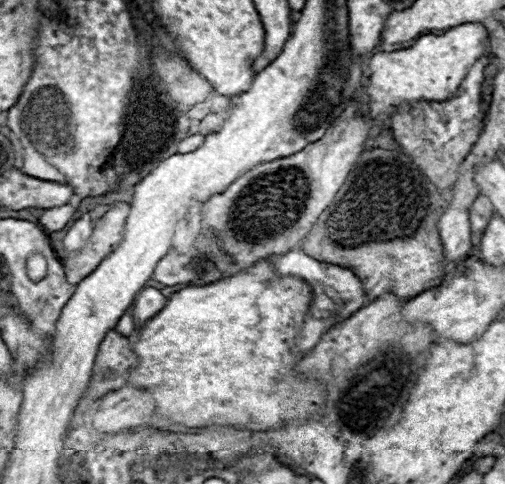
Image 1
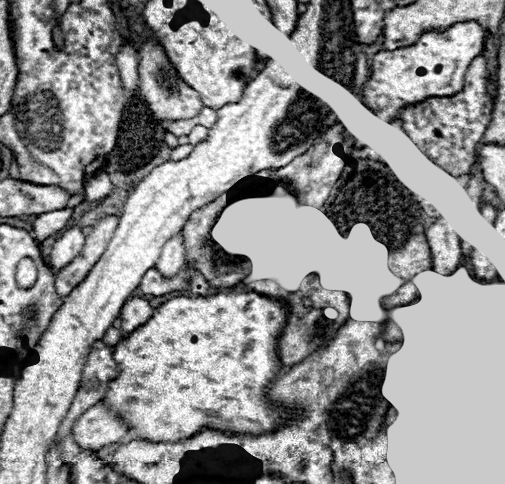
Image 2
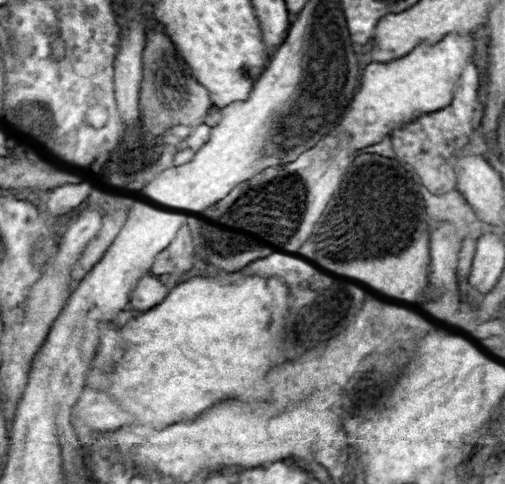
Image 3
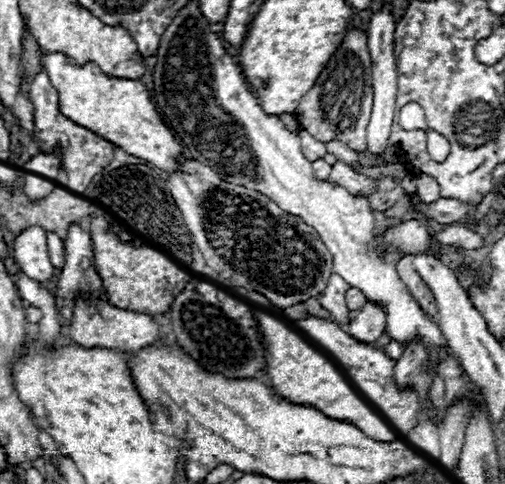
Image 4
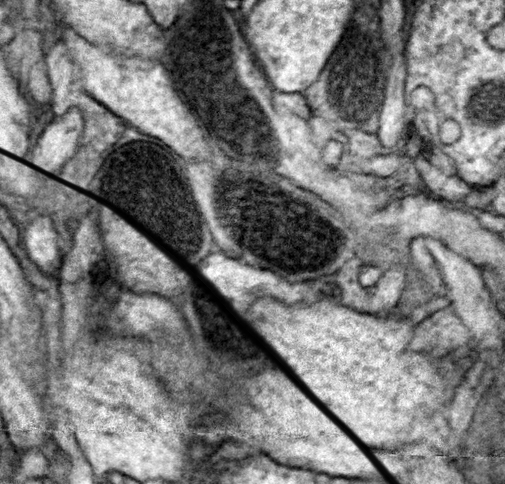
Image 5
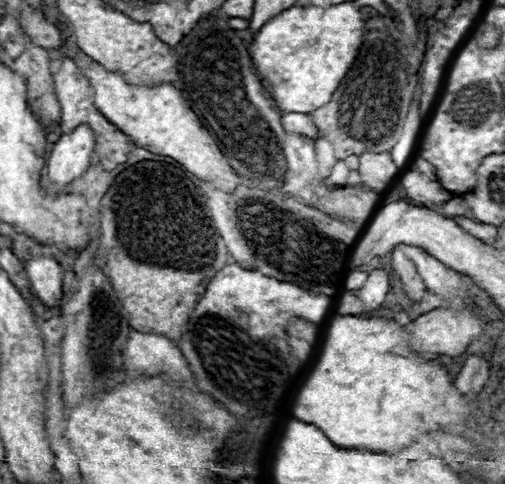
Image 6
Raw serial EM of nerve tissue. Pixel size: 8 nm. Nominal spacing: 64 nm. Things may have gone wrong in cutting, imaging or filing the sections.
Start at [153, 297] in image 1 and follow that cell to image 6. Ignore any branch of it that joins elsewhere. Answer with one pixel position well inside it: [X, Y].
[378, 285]

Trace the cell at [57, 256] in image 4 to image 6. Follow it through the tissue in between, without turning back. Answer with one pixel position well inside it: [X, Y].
[70, 282]

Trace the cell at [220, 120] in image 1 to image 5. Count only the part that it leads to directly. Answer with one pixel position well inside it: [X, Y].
[323, 133]

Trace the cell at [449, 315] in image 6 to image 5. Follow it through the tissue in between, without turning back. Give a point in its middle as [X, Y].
[442, 333]

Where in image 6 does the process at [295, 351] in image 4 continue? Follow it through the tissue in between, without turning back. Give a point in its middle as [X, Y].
[350, 376]

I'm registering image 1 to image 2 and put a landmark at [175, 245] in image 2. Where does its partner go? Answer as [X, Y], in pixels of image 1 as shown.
[184, 236]

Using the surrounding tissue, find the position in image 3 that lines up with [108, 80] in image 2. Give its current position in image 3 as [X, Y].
[110, 84]

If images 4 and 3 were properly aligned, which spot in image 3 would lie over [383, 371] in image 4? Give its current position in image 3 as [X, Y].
[126, 338]

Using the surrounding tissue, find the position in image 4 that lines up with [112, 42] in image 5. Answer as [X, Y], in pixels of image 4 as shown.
[97, 69]

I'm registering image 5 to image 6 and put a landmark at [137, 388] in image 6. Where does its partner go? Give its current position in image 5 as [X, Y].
[135, 355]

